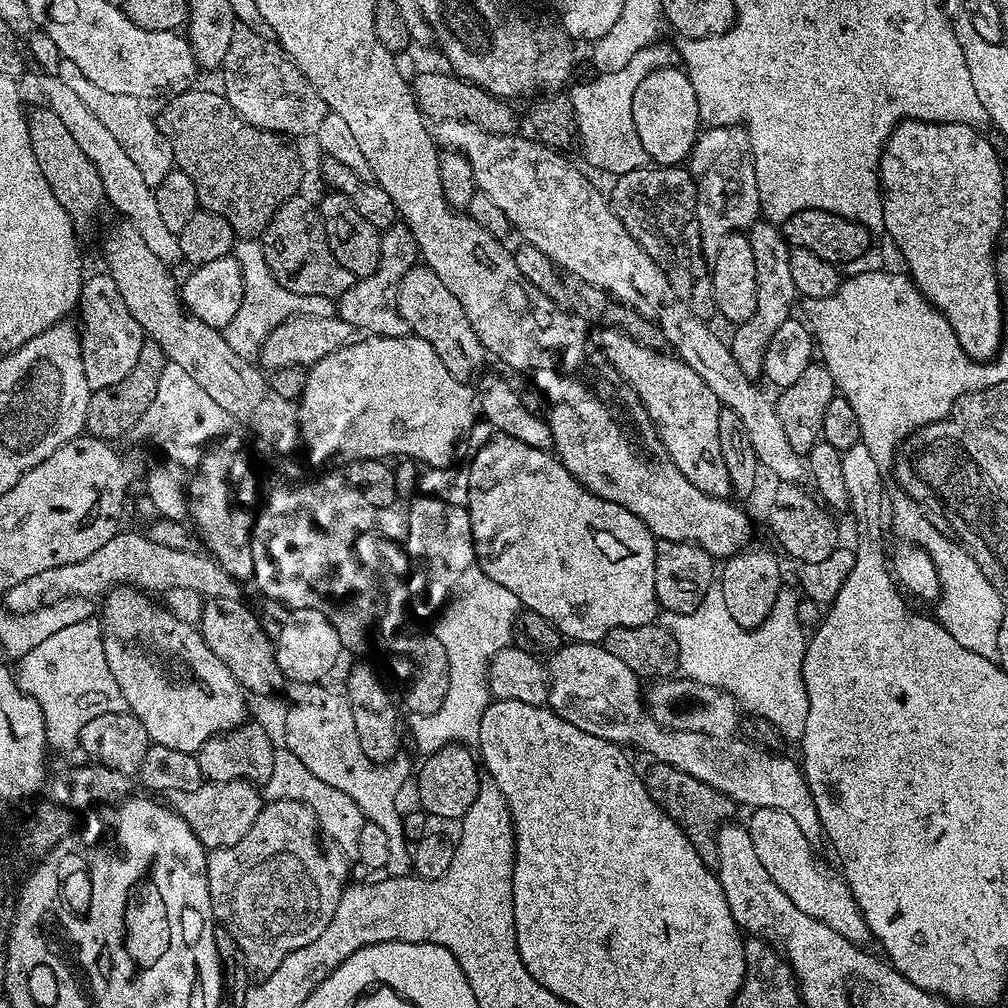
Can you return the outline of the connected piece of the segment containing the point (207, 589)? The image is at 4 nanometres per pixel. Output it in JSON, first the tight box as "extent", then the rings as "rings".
{"extent":[2,531,241,614],"rings":[[[117,531],[106,546],[99,546],[90,554],[90,558],[83,558],[81,561],[72,562],[66,566],[56,566],[54,569],[42,570],[38,574],[33,574],[30,578],[18,582],[18,586],[10,586],[10,590],[3,593],[2,604],[8,611],[14,614],[30,614],[42,610],[44,606],[54,606],[54,602],[62,602],[67,596],[86,596],[89,598],[103,598],[112,591],[113,588],[127,586],[139,588],[146,594],[157,594],[156,592],[193,592],[199,598],[234,598],[241,599],[240,584],[231,576],[229,569],[217,560],[213,560],[207,554],[186,553],[183,550],[174,550],[173,547],[162,546],[161,543],[150,542],[150,538],[145,536],[143,531],[124,532]]]}

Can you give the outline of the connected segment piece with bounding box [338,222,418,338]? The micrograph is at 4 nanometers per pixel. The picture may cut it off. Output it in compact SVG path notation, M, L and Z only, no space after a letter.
M397 222L391 228L383 229L380 233L380 257L378 270L369 276L361 276L355 286L346 290L338 298L338 314L354 330L361 328L361 333L386 338L402 338L409 335L410 329L406 318L396 309L396 295L400 289L402 278L411 268L417 267L418 249L414 242L414 234L402 222Z

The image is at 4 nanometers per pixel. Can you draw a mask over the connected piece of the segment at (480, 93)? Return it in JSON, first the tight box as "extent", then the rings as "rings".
{"extent":[411,72,517,136],"rings":[[[424,72],[417,80],[411,81],[416,105],[429,121],[461,120],[470,122],[490,134],[503,136],[513,135],[517,131],[516,112],[508,105],[511,103],[507,99],[494,96],[476,84],[469,84],[467,80],[462,80],[455,74],[444,72]]]}

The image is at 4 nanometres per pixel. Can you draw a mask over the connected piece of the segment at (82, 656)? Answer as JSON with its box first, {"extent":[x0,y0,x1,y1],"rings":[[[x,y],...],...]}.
{"extent":[14,619,126,749],"rings":[[[99,619],[77,622],[75,626],[58,630],[58,634],[34,646],[30,654],[19,657],[17,664],[20,665],[14,668],[16,684],[34,698],[42,710],[49,749],[75,749],[86,722],[102,714],[126,709],[126,698],[122,698],[122,690],[118,690],[118,682],[114,682],[114,674],[110,674],[110,666],[106,662]]]}

